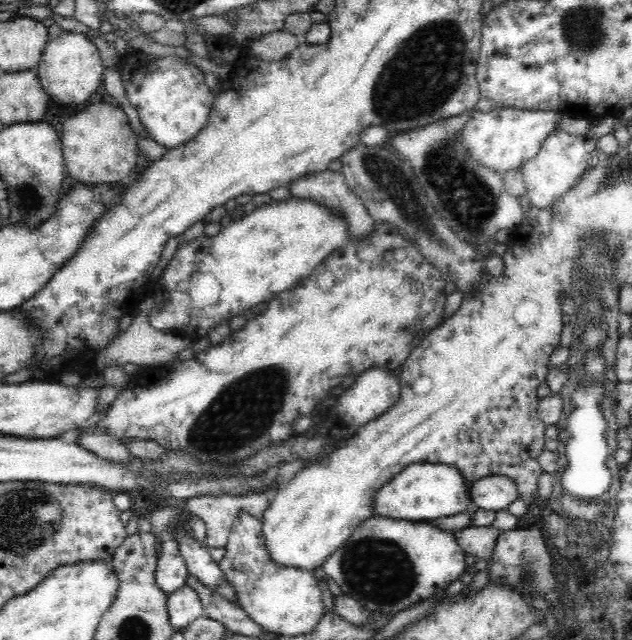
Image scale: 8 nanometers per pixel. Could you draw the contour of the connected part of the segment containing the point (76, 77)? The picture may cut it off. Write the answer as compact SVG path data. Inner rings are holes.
M66 30L47 42L47 47L35 70L44 91L47 95L51 95L55 103L61 103L61 105L83 103L85 99L89 99L93 91L97 90L97 85L103 84L102 79L104 78L100 51L90 40L89 34Z

